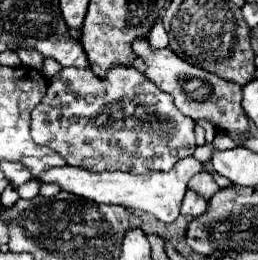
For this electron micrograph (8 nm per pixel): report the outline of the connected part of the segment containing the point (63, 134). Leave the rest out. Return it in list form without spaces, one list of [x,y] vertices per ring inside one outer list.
[[[126,66],[112,68],[106,78],[98,78],[90,68],[62,68],[48,78],[48,92],[32,110],[32,138],[56,150],[70,166],[88,172],[170,170],[196,148],[194,120],[174,106],[172,96]]]

